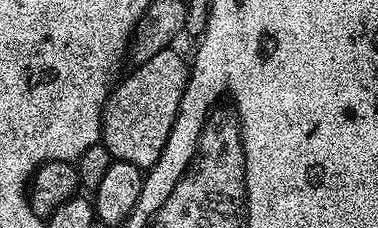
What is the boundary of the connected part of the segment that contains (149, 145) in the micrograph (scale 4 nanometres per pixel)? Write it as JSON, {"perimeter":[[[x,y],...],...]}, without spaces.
{"perimeter":[[[169,48],[158,52],[158,56],[150,56],[150,60],[139,63],[135,69],[129,78],[121,77],[109,93],[108,101],[104,103],[104,119],[100,121],[100,132],[103,146],[112,153],[115,161],[134,164],[147,172],[160,159],[166,148],[166,140],[174,128],[174,120],[178,116],[180,101],[188,83],[190,66],[186,58],[184,62],[183,56],[176,48]]]}

